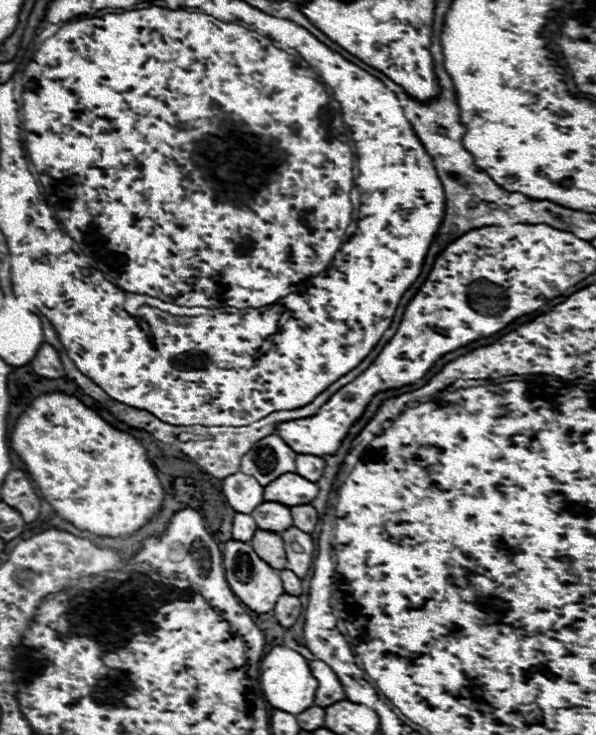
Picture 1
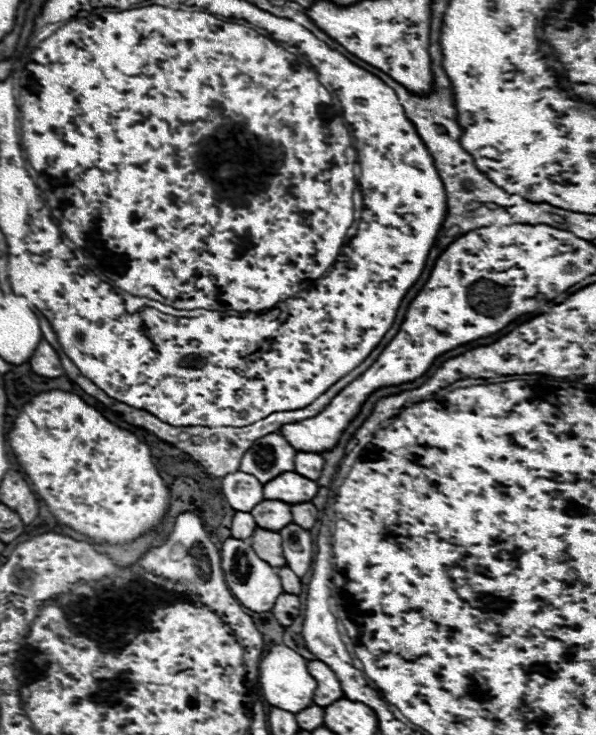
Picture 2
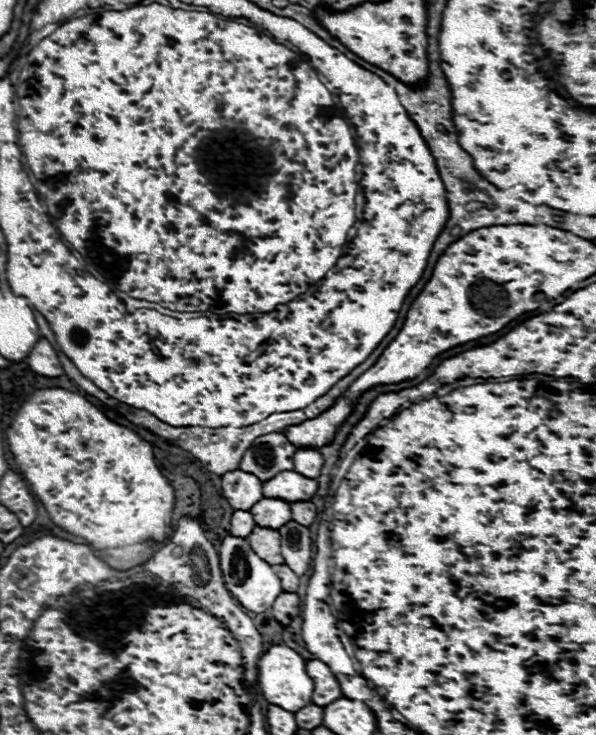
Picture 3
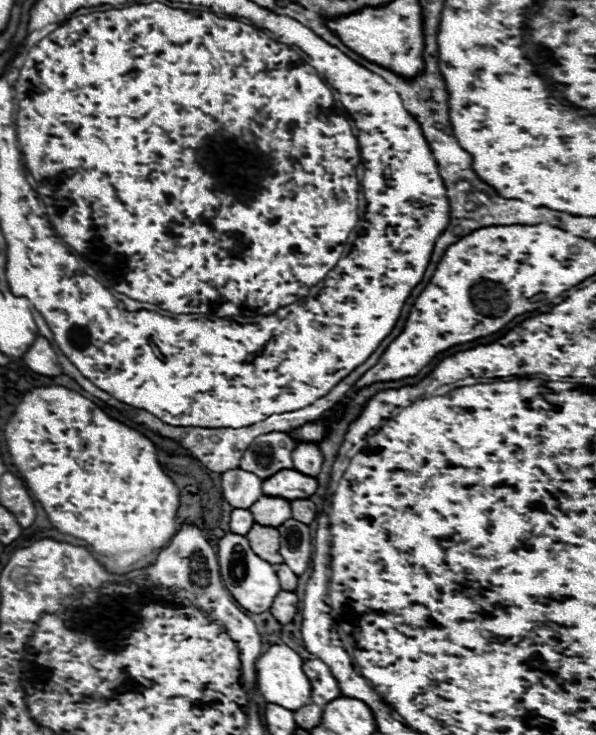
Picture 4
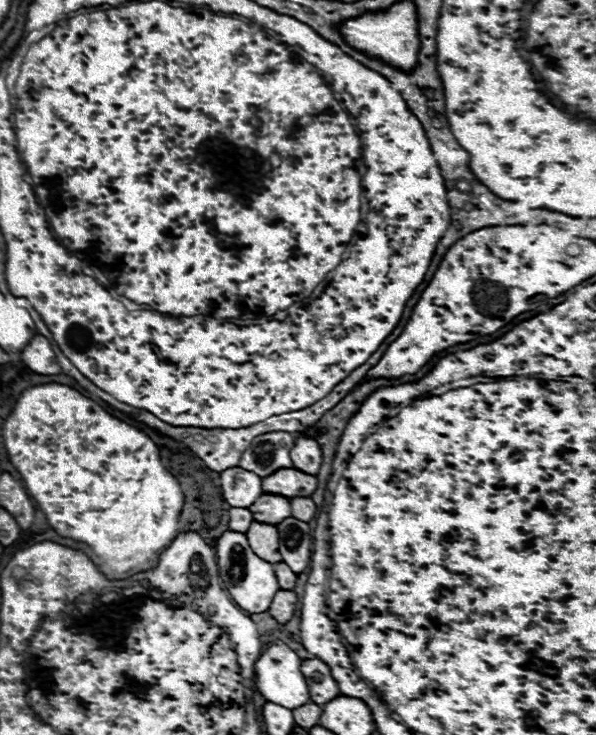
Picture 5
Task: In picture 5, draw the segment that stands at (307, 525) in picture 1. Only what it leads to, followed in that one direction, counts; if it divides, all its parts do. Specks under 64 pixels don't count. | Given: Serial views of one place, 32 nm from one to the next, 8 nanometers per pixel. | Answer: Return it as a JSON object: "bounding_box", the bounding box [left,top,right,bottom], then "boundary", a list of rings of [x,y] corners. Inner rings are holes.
{"bounding_box":[290,498,316,522],"boundary":[[[292,498],[290,506],[292,506],[292,516],[302,522],[310,522],[316,514],[316,504],[310,498]]]}

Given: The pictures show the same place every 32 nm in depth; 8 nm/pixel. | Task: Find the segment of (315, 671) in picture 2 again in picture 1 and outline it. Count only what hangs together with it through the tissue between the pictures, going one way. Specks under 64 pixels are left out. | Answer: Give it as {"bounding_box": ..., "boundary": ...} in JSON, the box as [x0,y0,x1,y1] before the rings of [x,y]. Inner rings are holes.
{"bounding_box":[310,660,346,708],"boundary":[[[312,660],[310,662],[310,672],[318,680],[318,690],[316,690],[316,698],[314,698],[314,702],[318,706],[328,708],[328,706],[332,706],[340,700],[346,700],[342,684],[336,678],[336,674],[330,670],[330,666],[322,664],[322,660]]]}

